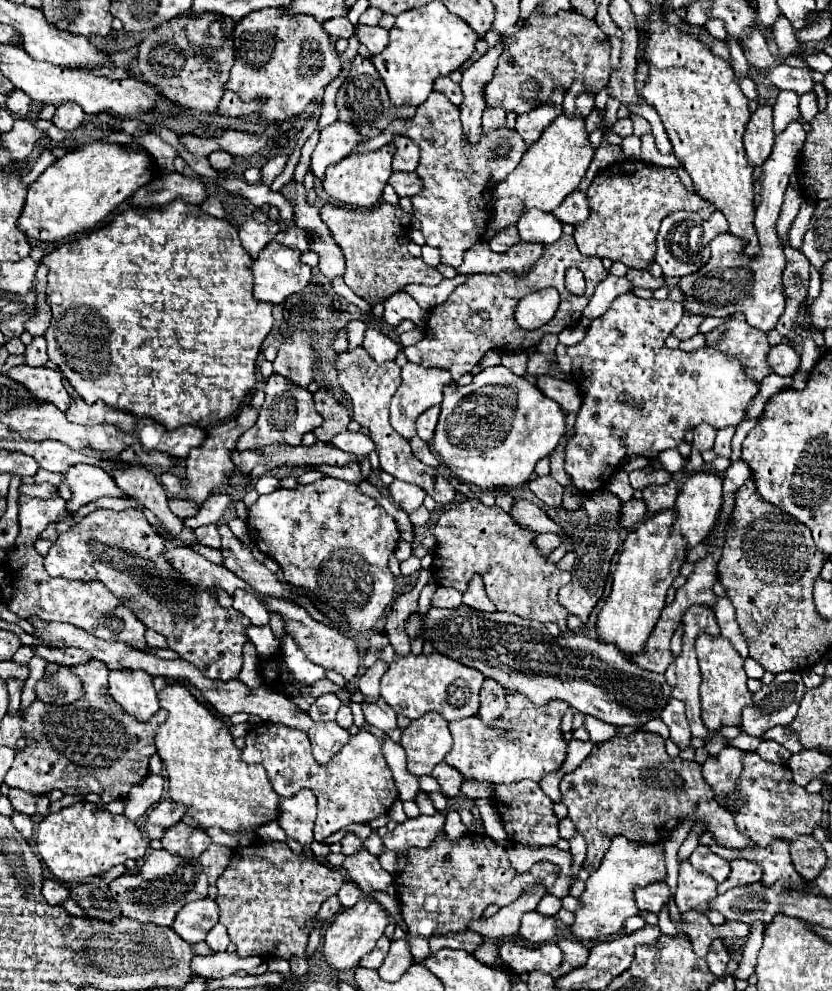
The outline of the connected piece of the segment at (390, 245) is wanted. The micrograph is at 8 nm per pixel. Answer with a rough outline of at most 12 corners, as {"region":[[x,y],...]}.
{"region":[[381,201],[321,207],[369,305],[411,283],[441,283],[407,251],[411,217]]}

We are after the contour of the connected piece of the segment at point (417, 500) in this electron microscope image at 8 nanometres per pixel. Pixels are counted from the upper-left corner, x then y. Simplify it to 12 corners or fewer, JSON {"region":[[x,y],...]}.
{"region":[[395,479],[389,485],[397,507],[413,513],[423,505],[425,491]]}

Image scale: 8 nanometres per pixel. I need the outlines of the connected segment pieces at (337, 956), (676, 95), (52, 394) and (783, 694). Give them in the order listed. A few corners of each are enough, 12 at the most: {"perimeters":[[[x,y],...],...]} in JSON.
{"perimeters":[[[373,899],[343,909],[325,929],[325,961],[357,969],[389,923]],[[653,9],[649,79],[673,155],[759,255],[751,117],[733,67]],[[27,363],[9,377],[39,401],[51,401],[61,411],[69,393],[61,373]],[[779,673],[753,693],[741,727],[761,737],[795,719],[805,683]]]}

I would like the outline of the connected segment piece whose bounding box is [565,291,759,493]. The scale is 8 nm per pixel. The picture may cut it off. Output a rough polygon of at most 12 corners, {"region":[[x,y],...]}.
{"region":[[629,291],[567,347],[583,391],[565,471],[603,489],[759,385],[667,349],[679,301]]}

